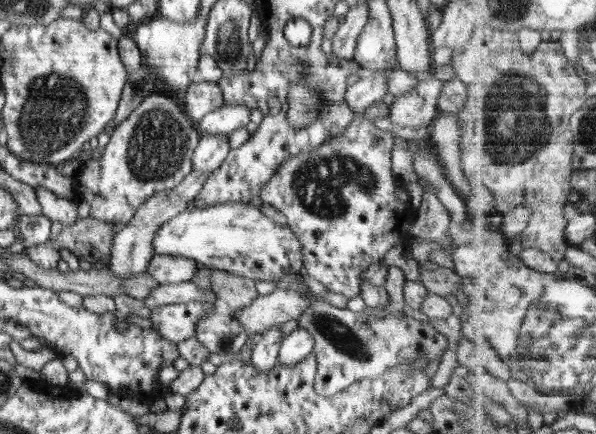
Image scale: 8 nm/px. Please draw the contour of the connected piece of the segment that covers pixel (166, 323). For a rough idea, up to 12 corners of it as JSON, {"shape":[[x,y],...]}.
{"shape":[[202,302],[154,307],[152,329],[177,344],[196,337],[215,306]]}

